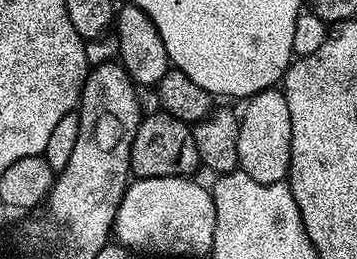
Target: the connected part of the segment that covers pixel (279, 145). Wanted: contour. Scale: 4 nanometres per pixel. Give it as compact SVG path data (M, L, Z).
M267 89L250 97L246 104L238 132L240 169L255 182L282 183L290 173L292 150L292 116L287 97L280 89Z

